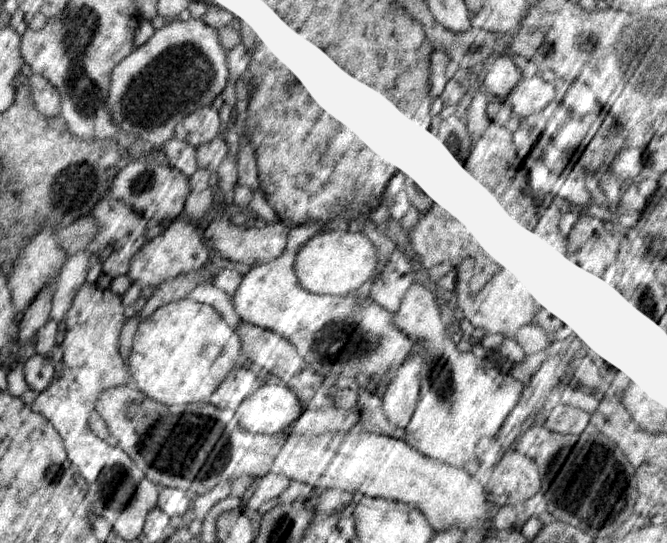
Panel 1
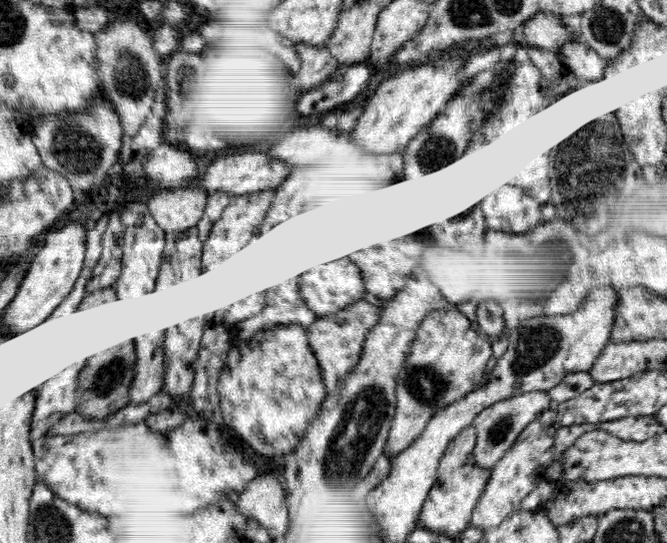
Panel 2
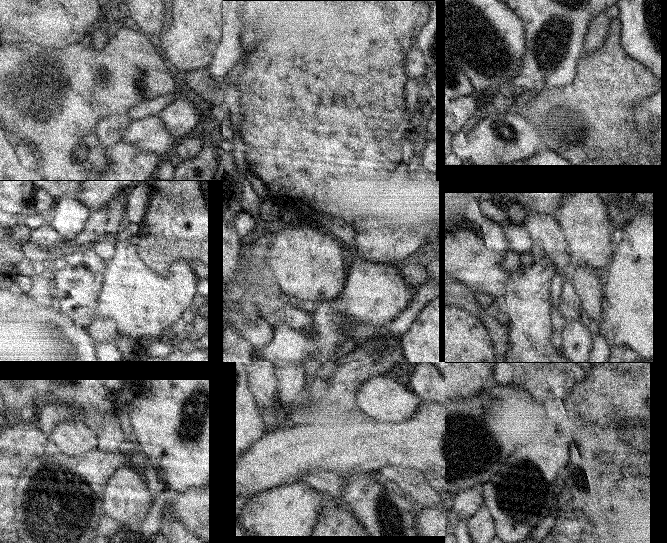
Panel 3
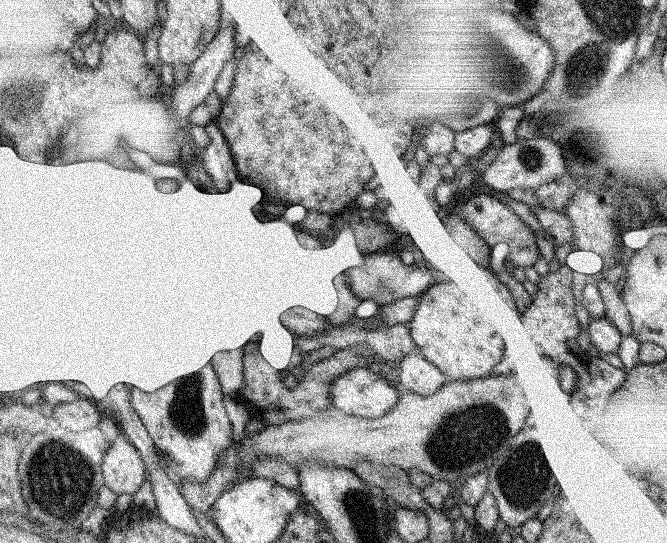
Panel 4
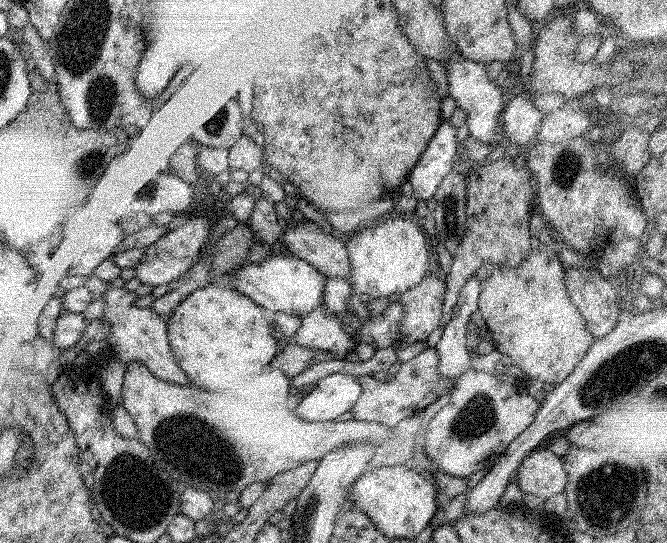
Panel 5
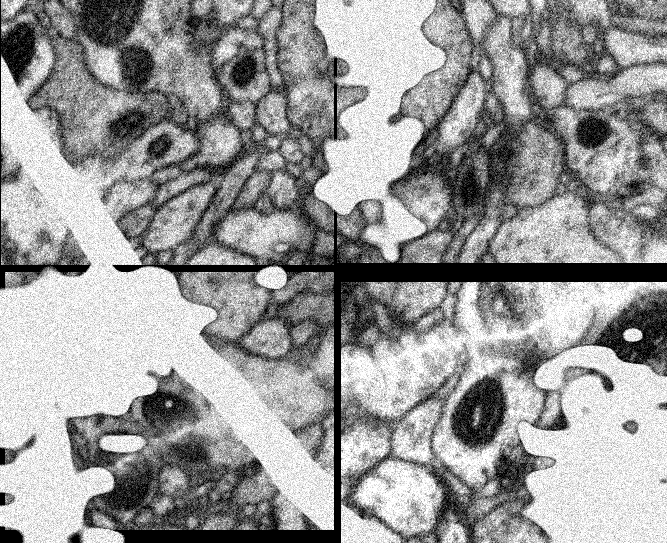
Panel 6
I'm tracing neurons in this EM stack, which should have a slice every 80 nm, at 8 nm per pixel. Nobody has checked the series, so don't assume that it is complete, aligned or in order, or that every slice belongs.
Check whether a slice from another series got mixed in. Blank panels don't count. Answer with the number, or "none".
2

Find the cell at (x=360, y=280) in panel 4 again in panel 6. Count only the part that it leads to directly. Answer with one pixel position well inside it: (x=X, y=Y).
(x=268, y=238)

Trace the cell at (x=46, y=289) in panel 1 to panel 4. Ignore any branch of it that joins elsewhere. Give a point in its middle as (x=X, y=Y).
(x=615, y=306)

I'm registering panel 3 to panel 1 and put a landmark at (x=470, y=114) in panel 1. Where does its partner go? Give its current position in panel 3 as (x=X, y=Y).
(x=216, y=147)

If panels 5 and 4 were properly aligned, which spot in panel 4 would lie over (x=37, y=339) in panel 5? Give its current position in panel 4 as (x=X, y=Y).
(x=634, y=341)

